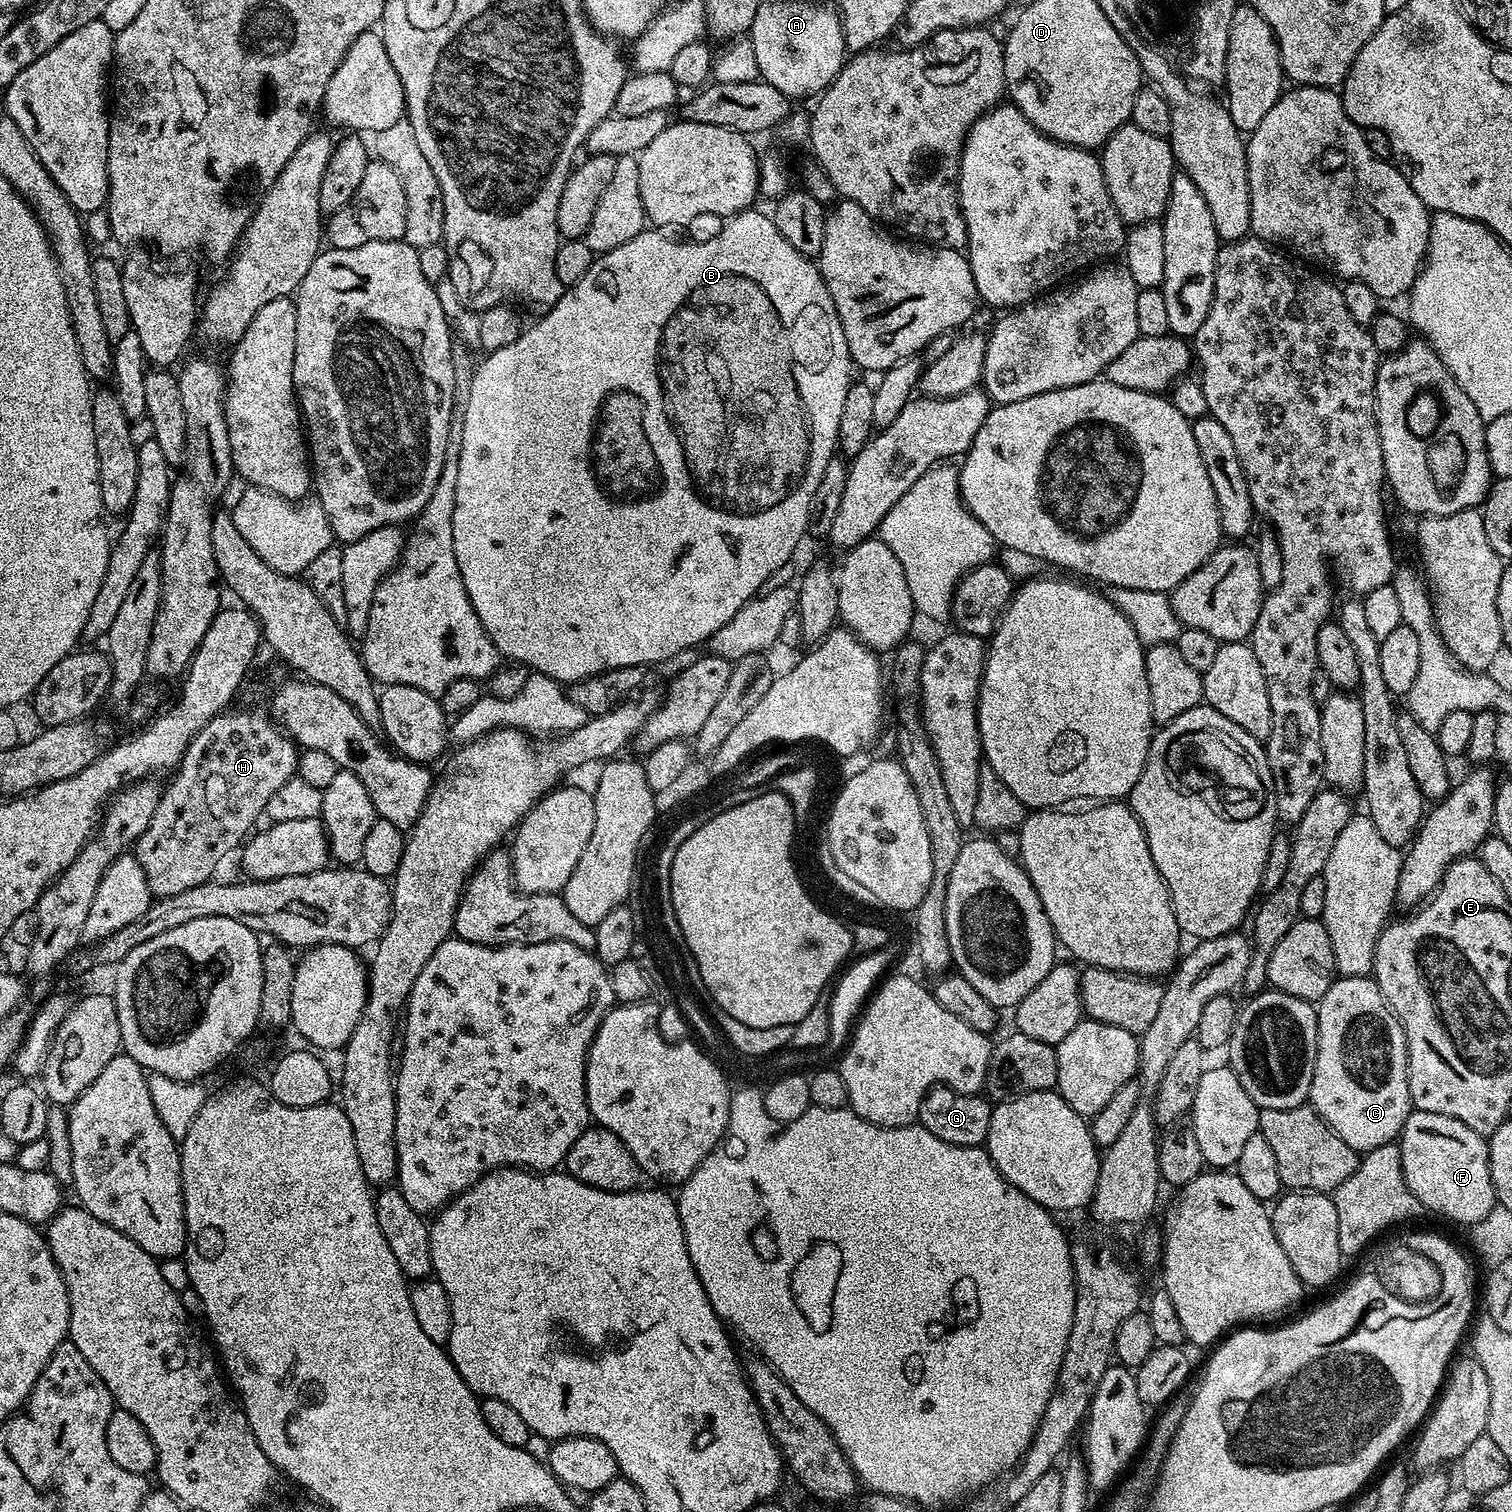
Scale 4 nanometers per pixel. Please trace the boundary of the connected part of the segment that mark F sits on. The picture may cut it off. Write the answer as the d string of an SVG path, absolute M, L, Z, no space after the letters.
M1415 1110L1408 1115L1404 1129L1398 1137L1400 1153L1402 1154L1402 1174L1406 1186L1418 1198L1425 1209L1437 1212L1448 1220L1464 1226L1474 1225L1490 1214L1496 1203L1494 1182L1490 1178L1490 1158L1488 1157L1488 1142L1479 1136L1466 1122L1458 1122L1458 1118L1450 1118L1446 1114L1430 1114Z

